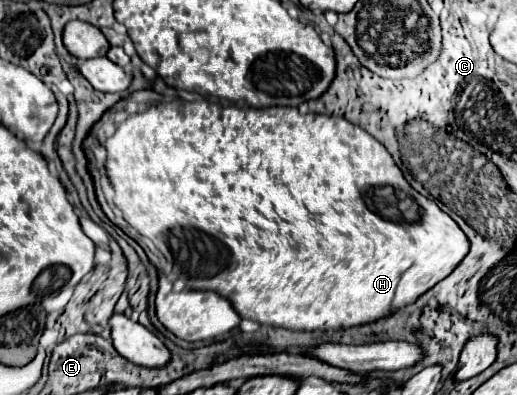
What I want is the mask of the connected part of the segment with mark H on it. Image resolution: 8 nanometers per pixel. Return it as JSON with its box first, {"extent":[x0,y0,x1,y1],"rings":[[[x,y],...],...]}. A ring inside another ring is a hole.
{"extent":[104,99,468,331],"rings":[[[176,99],[172,103],[160,101],[156,105],[150,105],[146,111],[130,115],[126,121],[118,123],[114,135],[106,137],[104,147],[106,175],[114,189],[114,205],[122,211],[122,217],[140,235],[152,239],[160,253],[172,257],[172,261],[180,265],[184,277],[188,279],[188,289],[216,291],[224,295],[232,303],[232,307],[236,307],[236,313],[240,317],[252,319],[262,325],[274,325],[292,331],[326,331],[372,323],[418,299],[440,279],[448,277],[468,253],[468,239],[464,231],[456,225],[456,221],[450,219],[434,201],[422,197],[406,183],[402,171],[396,167],[384,145],[380,145],[376,139],[372,139],[372,135],[342,117],[328,117],[316,113],[302,115],[297,107],[238,109],[234,105],[224,107],[220,103],[210,103],[208,99]],[[382,207],[406,207],[406,215],[400,211],[402,219],[390,221],[382,217]]]}

